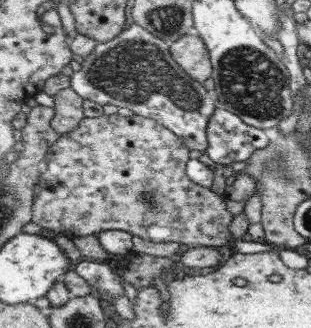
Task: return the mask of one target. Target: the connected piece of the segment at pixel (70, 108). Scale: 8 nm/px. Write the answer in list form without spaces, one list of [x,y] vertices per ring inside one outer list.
[[[70,88],[63,89],[53,95],[56,115],[52,119],[53,129],[60,134],[72,132],[86,118],[84,97]]]

